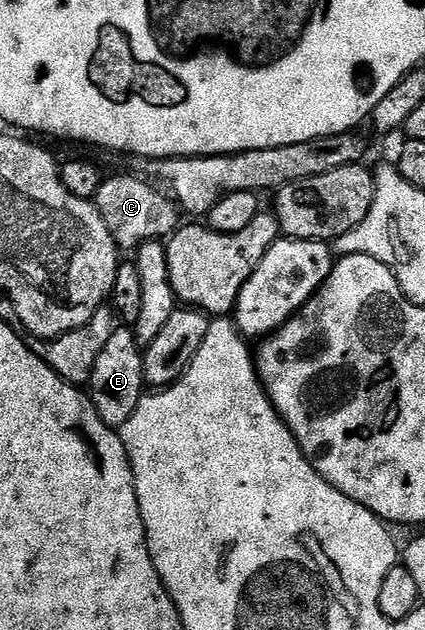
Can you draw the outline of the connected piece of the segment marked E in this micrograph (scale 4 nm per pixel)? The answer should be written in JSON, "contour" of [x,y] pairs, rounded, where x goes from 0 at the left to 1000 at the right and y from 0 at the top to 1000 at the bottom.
{"contour":[[[299,516],[273,517],[266,535],[256,535],[247,554],[238,554],[228,579],[219,579],[209,625],[214,641],[247,675],[278,681],[294,675],[294,668],[304,668],[304,662],[313,662],[313,649],[322,649],[327,635],[341,625],[336,560],[339,552],[318,540],[315,524]]]}

